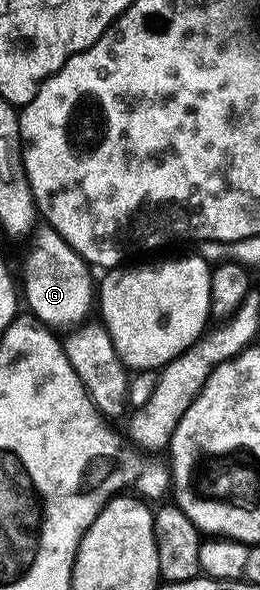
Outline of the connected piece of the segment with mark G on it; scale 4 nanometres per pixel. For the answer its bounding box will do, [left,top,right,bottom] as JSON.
[21,223,95,329]

